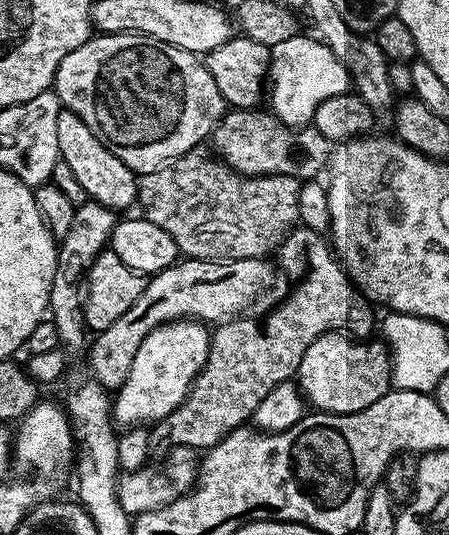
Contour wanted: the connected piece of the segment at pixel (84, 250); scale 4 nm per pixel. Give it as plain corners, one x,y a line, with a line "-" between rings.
94,201
81,203
75,208
69,233
65,233
65,237
58,240
59,256
57,269
53,273
49,317
57,325
60,344
72,352
79,351
82,347
84,350
88,346
89,328
83,316
85,276
89,273
93,261
97,261
99,254
110,244
116,222
116,212
111,208

